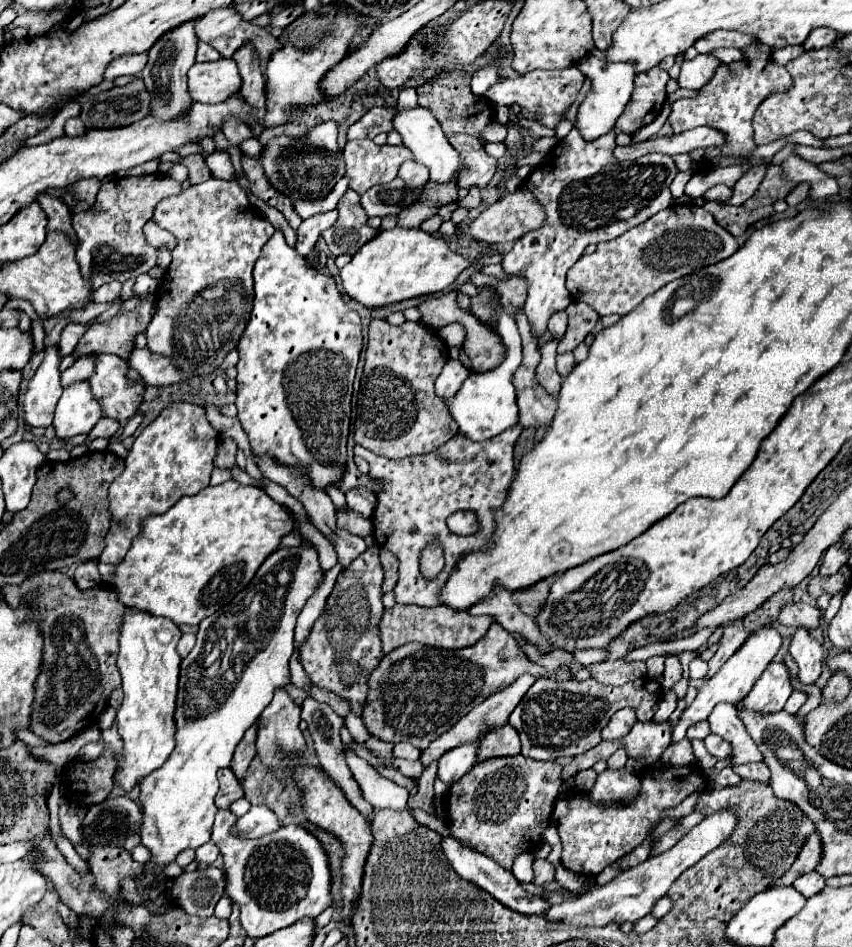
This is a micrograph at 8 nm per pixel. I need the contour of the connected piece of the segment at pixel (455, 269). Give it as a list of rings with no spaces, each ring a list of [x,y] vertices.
[[[395,227],[391,231],[381,231],[375,239],[365,243],[339,275],[345,293],[353,301],[367,309],[377,309],[405,299],[439,293],[471,265],[469,259],[451,251],[443,237],[429,235],[421,229]]]

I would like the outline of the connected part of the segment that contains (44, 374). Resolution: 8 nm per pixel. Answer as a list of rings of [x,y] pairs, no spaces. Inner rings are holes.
[[[55,345],[45,349],[45,359],[35,371],[23,401],[23,419],[29,427],[49,427],[55,405],[63,393],[59,373],[59,351]]]

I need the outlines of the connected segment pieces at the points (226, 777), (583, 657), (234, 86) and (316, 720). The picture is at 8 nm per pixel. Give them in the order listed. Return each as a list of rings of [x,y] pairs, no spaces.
[[[229,767],[221,769],[221,771],[217,773],[217,777],[219,777],[219,783],[221,783],[221,785],[219,785],[215,803],[217,803],[219,809],[229,809],[229,805],[231,805],[233,801],[237,801],[237,799],[243,797],[243,787],[241,787],[241,783],[237,781],[237,777],[233,775],[233,771],[231,771]]]
[[[583,649],[583,651],[575,651],[573,655],[585,667],[589,667],[591,663],[601,663],[601,661],[607,659],[607,653],[599,651],[599,649]]]
[[[233,59],[195,63],[187,77],[189,95],[199,103],[221,103],[241,89],[241,77]]]
[[[307,697],[305,699],[305,703],[303,703],[303,713],[301,713],[301,717],[303,717],[303,721],[307,721],[307,729],[309,729],[309,733],[311,733],[311,739],[313,739],[313,745],[315,745],[315,753],[317,753],[317,759],[319,759],[319,765],[321,765],[321,769],[341,787],[341,791],[345,793],[345,797],[349,799],[349,803],[361,813],[361,815],[365,815],[365,817],[371,817],[373,815],[373,805],[371,803],[367,803],[365,799],[363,799],[363,793],[361,793],[361,789],[359,789],[359,785],[357,785],[357,781],[353,779],[353,775],[351,775],[351,769],[347,767],[347,763],[345,763],[345,749],[343,749],[343,743],[341,743],[341,737],[339,737],[339,731],[341,731],[341,727],[345,725],[345,721],[329,707],[329,705],[325,705],[325,703],[317,703],[315,699],[311,699],[311,697]]]

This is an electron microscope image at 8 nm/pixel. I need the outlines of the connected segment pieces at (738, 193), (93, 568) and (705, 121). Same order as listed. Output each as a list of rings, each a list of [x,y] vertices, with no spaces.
[[[757,165],[755,169],[751,169],[747,175],[743,175],[735,187],[733,187],[733,197],[729,199],[731,205],[743,205],[749,197],[755,195],[757,187],[761,185],[761,179],[765,177],[765,171],[767,167],[765,165]]]
[[[85,561],[77,567],[75,571],[75,585],[81,589],[81,591],[87,591],[87,589],[93,589],[97,585],[101,585],[101,575],[97,571],[97,561]]]
[[[753,43],[747,49],[743,49],[743,59],[737,63],[721,63],[715,77],[699,89],[697,97],[691,99],[677,99],[673,103],[673,111],[669,115],[669,123],[673,127],[673,133],[683,133],[701,125],[713,127],[725,135],[725,145],[723,147],[707,147],[707,149],[697,149],[691,151],[691,169],[693,173],[707,171],[711,167],[711,161],[715,157],[735,157],[741,161],[747,161],[753,151],[755,151],[755,141],[753,141],[753,127],[751,119],[757,111],[757,107],[773,93],[777,91],[789,91],[791,85],[791,75],[785,71],[783,65],[775,65],[771,59],[771,53],[761,53],[757,51],[761,43]]]

